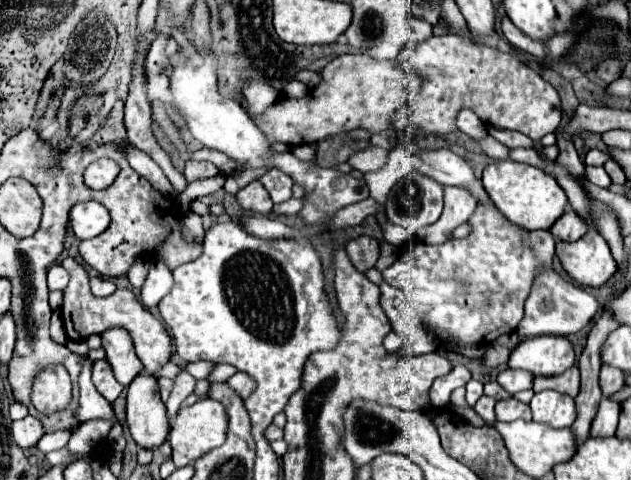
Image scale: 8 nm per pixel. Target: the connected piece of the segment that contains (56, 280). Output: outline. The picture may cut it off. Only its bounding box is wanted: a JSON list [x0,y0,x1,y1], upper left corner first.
[48,265,68,291]

